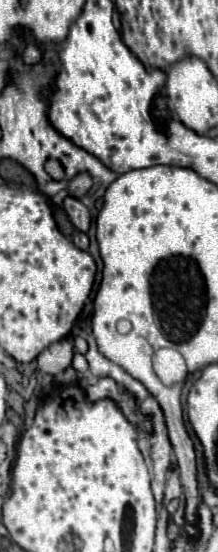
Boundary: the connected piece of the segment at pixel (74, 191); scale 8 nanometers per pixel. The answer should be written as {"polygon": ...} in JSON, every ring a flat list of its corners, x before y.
{"polygon":[[78,173,70,183,68,183,68,193,74,199,80,199,88,189,92,187,92,179,88,173]]}

